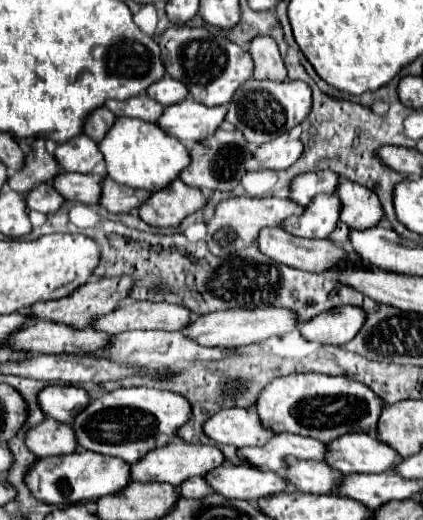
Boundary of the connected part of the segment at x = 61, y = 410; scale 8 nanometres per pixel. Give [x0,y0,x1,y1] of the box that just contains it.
[38,384,90,424]

